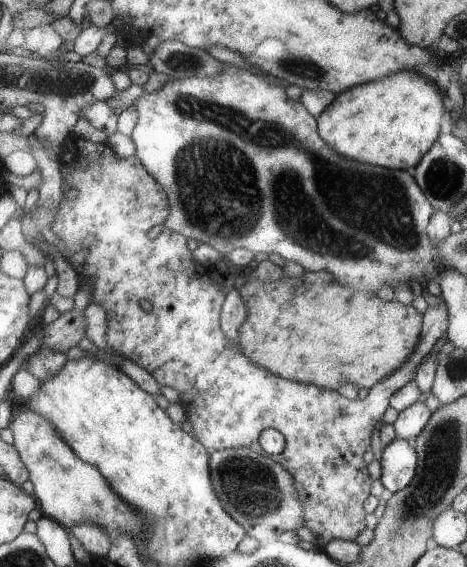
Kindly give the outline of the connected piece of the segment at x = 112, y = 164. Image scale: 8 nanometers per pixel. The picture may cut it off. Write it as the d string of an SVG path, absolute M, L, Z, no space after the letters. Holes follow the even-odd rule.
M74 133L64 140L64 146L59 152L59 160L65 174L65 195L53 231L60 242L58 247L61 253L78 277L86 275L95 280L95 288L90 292L93 294L93 303L106 309L108 346L147 368L164 386L170 386L180 393L186 421L210 454L220 449L250 446L262 452L262 432L266 428L278 430L284 436L285 446L274 458L297 480L296 486L304 501L306 526L315 530L321 541L327 543L334 539L356 541L367 527L368 514L364 502L370 498L372 478L364 460L364 452L372 446L374 426L382 421L386 410L390 408L393 394L414 380L424 358L447 334L447 305L428 307L414 355L398 371L372 386L363 401L360 398L350 400L340 391L274 376L268 370L258 368L242 352L239 342L232 341L223 332L219 310L226 295L215 282L212 269L205 269L193 259L186 247L187 236L164 226L171 215L168 193L148 172L143 161L138 156L129 159L120 156L109 144L95 143ZM71 186L79 190L79 195L72 200L66 195Z

